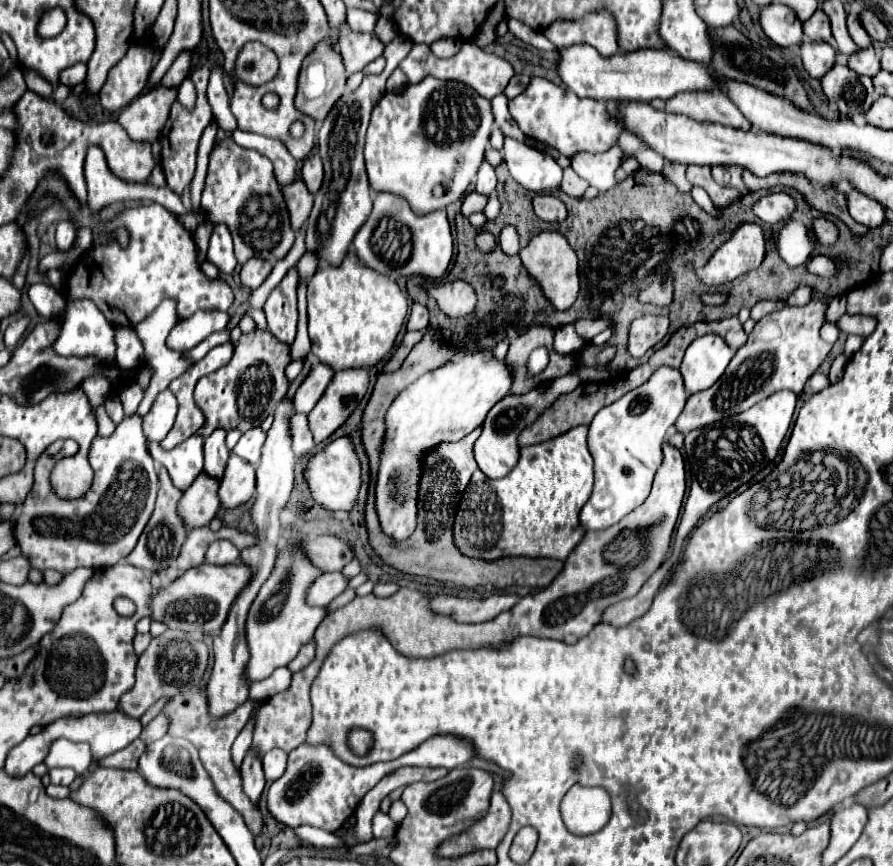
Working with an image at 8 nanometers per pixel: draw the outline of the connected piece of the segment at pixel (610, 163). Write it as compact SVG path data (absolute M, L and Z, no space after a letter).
M613 146L603 154L579 152L571 156L571 168L589 182L589 186L597 188L599 192L606 192L615 186L615 170L621 162L621 150Z

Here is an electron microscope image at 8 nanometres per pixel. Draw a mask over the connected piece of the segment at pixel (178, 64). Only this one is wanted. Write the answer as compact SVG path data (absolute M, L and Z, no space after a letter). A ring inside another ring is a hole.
M181 52L179 58L173 62L173 66L167 70L167 74L163 76L161 84L171 88L171 86L179 86L185 78L187 78L187 72L189 72L189 62L191 62L191 56L189 52Z

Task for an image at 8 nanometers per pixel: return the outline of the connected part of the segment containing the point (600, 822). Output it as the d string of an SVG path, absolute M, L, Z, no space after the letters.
M575 784L561 802L561 816L569 832L593 834L601 830L611 816L611 800L603 788L583 788Z

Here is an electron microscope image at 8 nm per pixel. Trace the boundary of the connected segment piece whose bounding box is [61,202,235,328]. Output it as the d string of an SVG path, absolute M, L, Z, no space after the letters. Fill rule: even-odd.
M153 202L149 206L127 208L121 214L117 214L115 218L95 224L93 226L93 244L91 244L89 252L83 254L71 266L71 272L65 276L61 294L65 296L65 300L83 300L83 298L107 300L109 322L113 322L115 326L127 326L127 328L129 326L135 328L135 324L139 324L139 320L145 320L145 316L149 316L165 298L175 300L177 320L187 320L197 310L229 312L229 308L233 306L233 300L235 300L231 286L223 278L211 280L203 274L203 270L199 268L199 262L197 262L197 248L195 248L193 234L169 210L165 210L157 202ZM119 228L125 228L129 232L129 244L127 246L121 246L117 242L117 230ZM105 234L107 234L109 242L103 242Z

